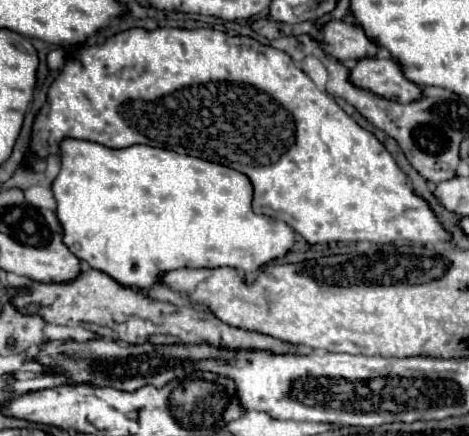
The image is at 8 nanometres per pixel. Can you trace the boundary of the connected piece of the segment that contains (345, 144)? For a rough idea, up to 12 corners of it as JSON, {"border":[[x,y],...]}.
{"border":[[215,29],[79,47],[29,151],[245,173],[307,243],[451,241],[283,51]]}

